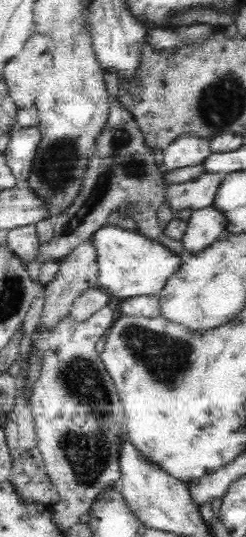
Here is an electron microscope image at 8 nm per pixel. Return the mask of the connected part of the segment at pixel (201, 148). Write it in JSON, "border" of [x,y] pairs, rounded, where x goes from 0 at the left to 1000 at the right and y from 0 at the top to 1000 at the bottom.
{"border":[[[732,250],[699,257],[691,270],[663,277],[663,302],[679,317],[748,313],[752,309],[817,305],[854,287],[850,263],[801,255],[793,250]]]}

